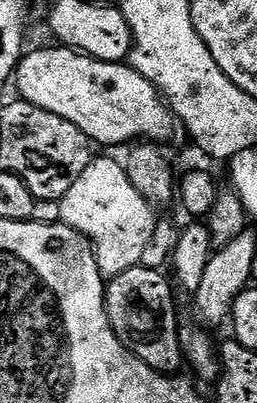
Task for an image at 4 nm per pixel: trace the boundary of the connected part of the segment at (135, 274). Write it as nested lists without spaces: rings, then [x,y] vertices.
[[[140,266],[112,277],[105,289],[105,309],[125,349],[134,352],[155,371],[166,374],[180,373],[183,368],[181,333],[173,292],[174,285],[164,271]]]

